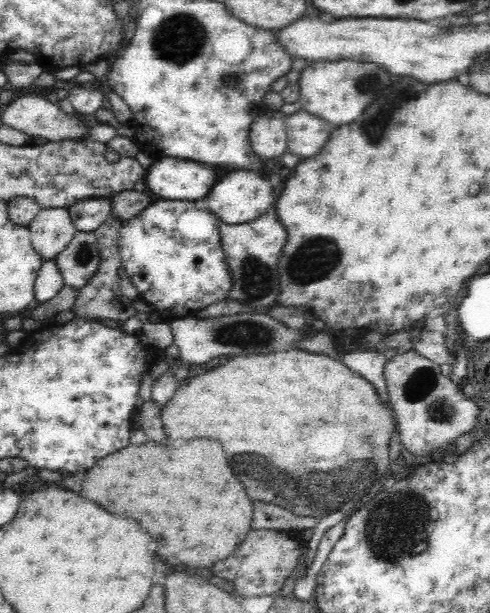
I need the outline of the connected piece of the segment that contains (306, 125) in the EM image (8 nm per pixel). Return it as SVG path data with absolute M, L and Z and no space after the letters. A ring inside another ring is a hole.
M299 110L286 117L286 151L303 158L315 156L333 130L333 124L325 124L322 118Z

